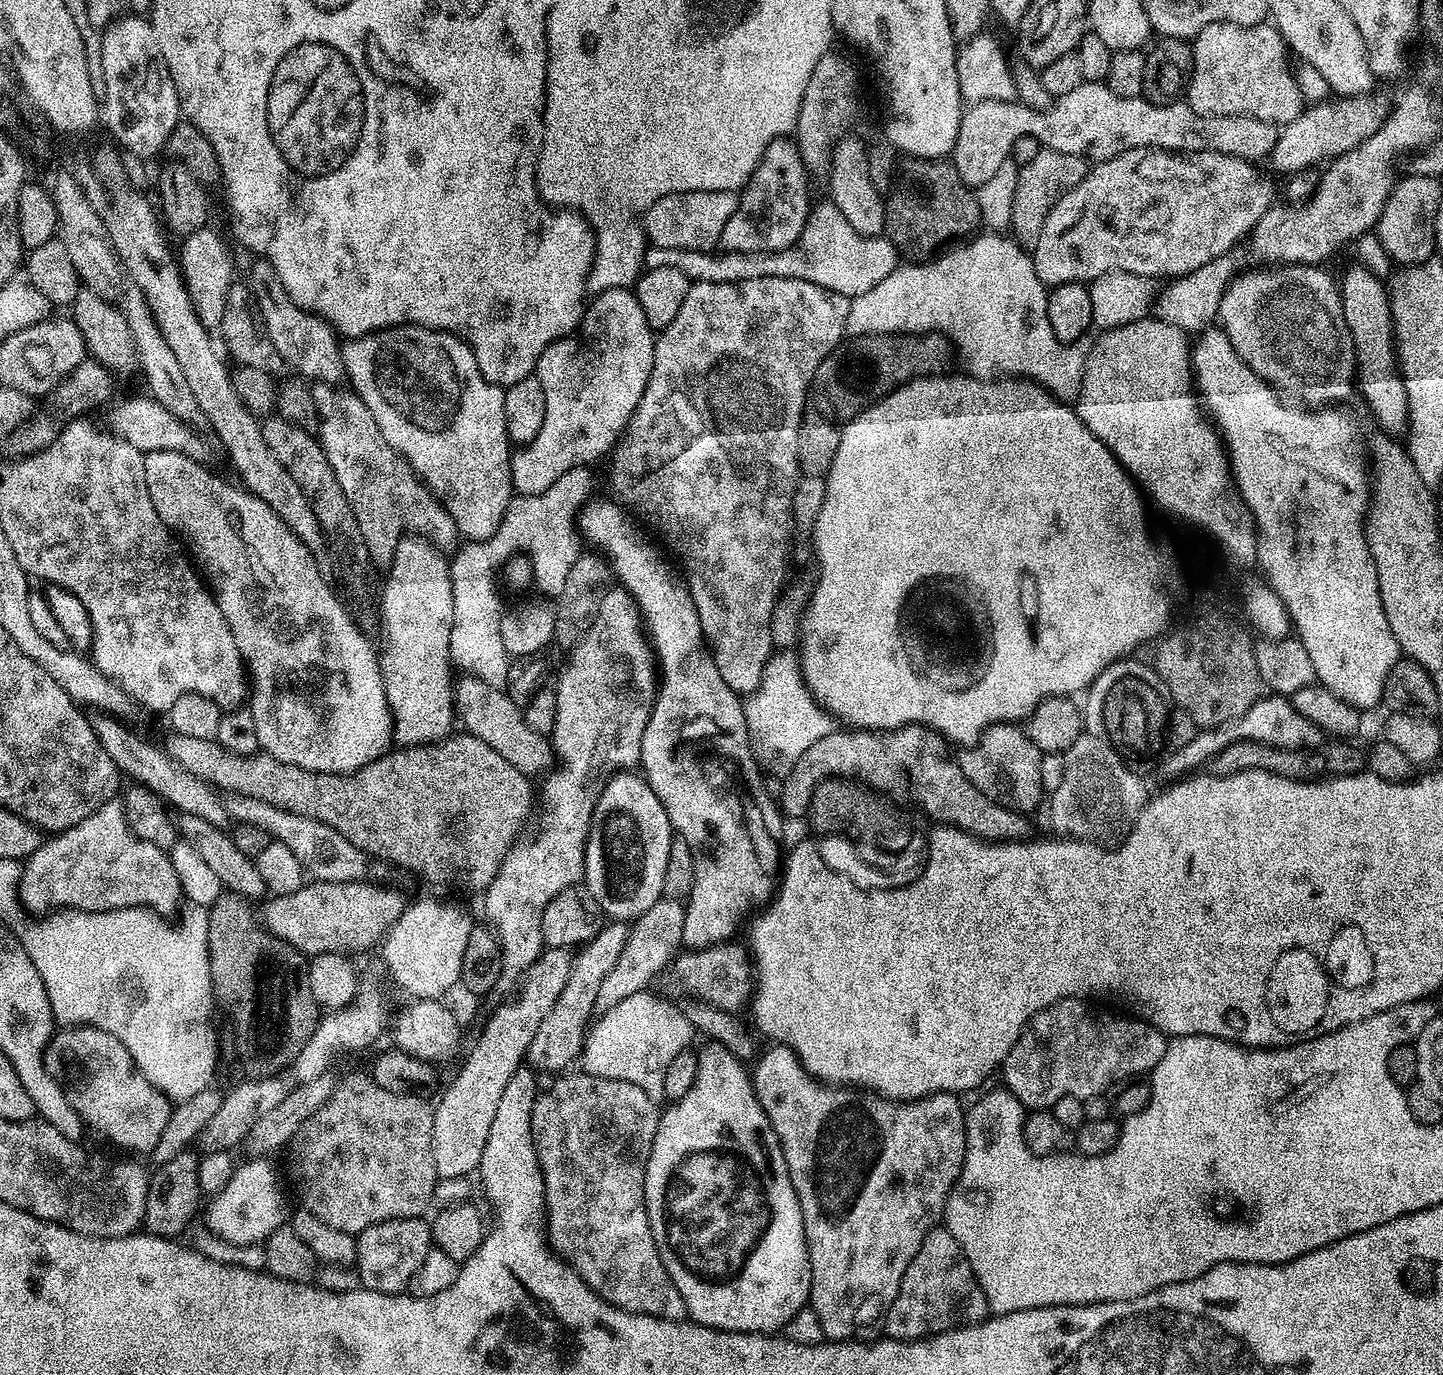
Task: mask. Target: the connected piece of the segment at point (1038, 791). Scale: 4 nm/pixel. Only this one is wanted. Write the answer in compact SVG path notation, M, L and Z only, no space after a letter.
M1012 722L991 724L980 736L976 744L965 747L958 763L962 774L986 798L993 800L995 804L1001 804L1003 808L1009 808L1015 812L1032 814L1032 811L1040 804L1040 799L1046 796L1042 786L1042 753L1034 742L1030 742L1027 731L1023 727Z

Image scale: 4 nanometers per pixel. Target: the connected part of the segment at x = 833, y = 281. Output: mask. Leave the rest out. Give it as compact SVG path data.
M825 202L820 209L817 207L812 210L801 236L781 252L703 252L656 245L649 249L645 251L645 265L648 268L674 266L682 270L682 274L686 274L692 282L701 280L736 284L739 280L781 276L814 282L826 290L834 290L849 298L859 296L865 288L871 288L877 280L898 267L898 253L891 240L883 235L863 236L854 230L854 226L850 226L850 222L831 202Z

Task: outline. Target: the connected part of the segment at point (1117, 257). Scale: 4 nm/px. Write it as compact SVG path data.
M1135 148L1134 150L1126 150L1109 160L1093 163L1088 169L1086 178L1082 178L1082 182L1078 182L1078 186L1074 186L1065 196L1061 196L1060 201L1050 210L1050 214L1046 214L1042 234L1038 234L1036 243L1030 252L1034 262L1034 270L1045 286L1091 282L1100 276L1105 276L1108 272L1129 272L1135 276L1149 278L1157 278L1156 276L1175 278L1198 270L1202 266L1206 266L1206 262L1214 262L1220 256L1229 255L1233 251L1231 248L1244 235L1247 237L1255 229L1258 218L1262 218L1262 214L1266 214L1266 210L1273 207L1272 184L1256 168L1259 167L1253 161L1243 160L1237 156L1227 156L1221 152L1185 154L1183 152L1165 152L1162 148Z

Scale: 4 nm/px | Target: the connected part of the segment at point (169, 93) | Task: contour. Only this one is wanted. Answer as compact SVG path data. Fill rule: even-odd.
M121 14L103 29L100 45L104 75L102 124L108 127L109 134L124 152L145 158L159 157L176 124L181 122L182 113L151 23L140 14Z

